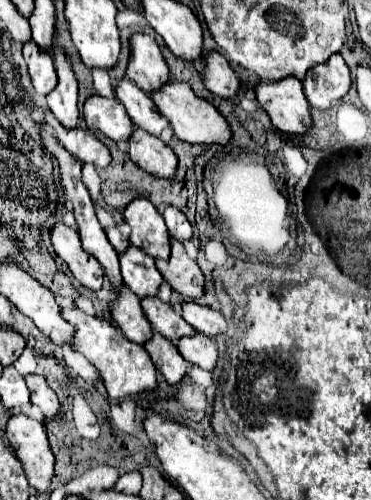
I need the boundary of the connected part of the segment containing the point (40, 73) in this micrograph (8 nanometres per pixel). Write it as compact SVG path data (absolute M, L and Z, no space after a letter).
M29 39L27 43L23 43L23 57L27 63L27 71L29 71L29 77L33 81L35 93L39 93L39 95L51 93L55 89L55 83L57 83L51 53L43 51L35 41Z

